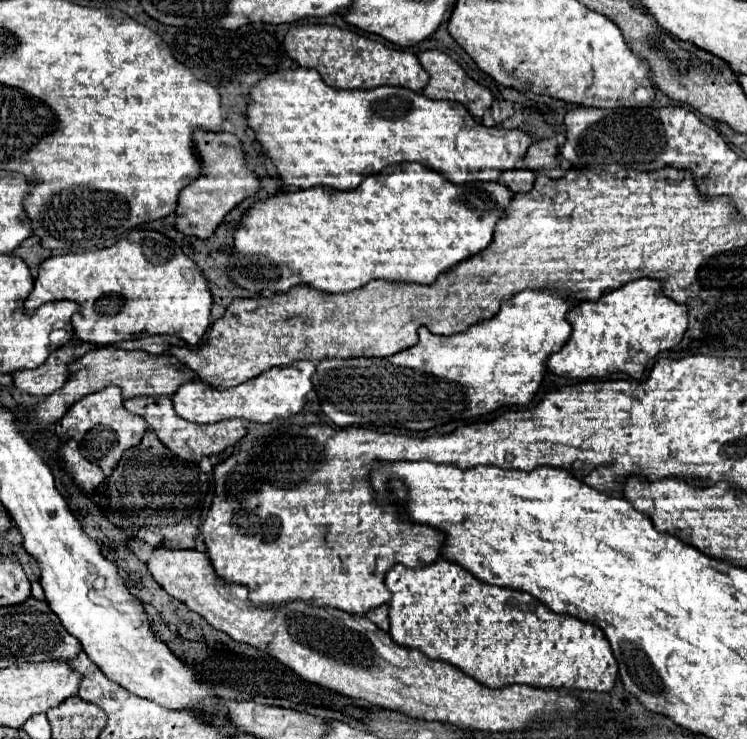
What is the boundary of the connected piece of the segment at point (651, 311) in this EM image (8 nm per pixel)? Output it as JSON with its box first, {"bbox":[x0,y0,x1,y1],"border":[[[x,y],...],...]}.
{"bbox":[548,278,688,378],"border":[[[654,278],[632,280],[596,302],[580,302],[568,314],[572,336],[566,346],[548,358],[548,370],[568,378],[596,378],[614,372],[624,372],[630,378],[640,378],[648,360],[656,354],[674,348],[688,326],[688,306],[676,304],[662,292],[662,282]]]}

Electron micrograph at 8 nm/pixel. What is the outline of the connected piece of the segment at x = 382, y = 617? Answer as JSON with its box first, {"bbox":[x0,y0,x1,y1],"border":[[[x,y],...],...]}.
{"bbox":[366,604,390,630],"border":[[[382,604],[382,606],[366,612],[366,618],[368,618],[370,622],[374,622],[378,628],[388,630],[388,628],[390,628],[390,622],[388,622],[388,604]]]}

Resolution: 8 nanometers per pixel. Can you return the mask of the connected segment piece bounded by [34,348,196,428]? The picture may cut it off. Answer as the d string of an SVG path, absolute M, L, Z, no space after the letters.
M98 348L98 350L90 350L88 354L84 354L84 358L72 362L68 366L70 370L70 378L66 380L66 384L52 392L50 396L46 396L44 402L36 404L34 406L34 414L36 414L36 420L40 426L52 426L56 424L66 412L68 408L78 402L80 398L84 398L86 394L92 394L92 392L98 392L106 386L120 386L122 388L122 396L124 398L134 398L134 396L170 396L178 390L180 384L184 382L190 382L194 380L194 372L190 370L182 370L178 368L176 364L176 358L172 356L166 356L166 354L148 354L148 352L142 352L142 350L114 350L114 348Z

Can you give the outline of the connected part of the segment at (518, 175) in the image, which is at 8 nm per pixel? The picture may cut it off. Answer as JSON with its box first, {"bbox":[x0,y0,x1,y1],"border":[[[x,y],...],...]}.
{"bbox":[498,170,538,194],"border":[[[506,170],[506,172],[502,172],[498,182],[506,184],[516,194],[516,192],[532,190],[536,176],[538,176],[536,170]]]}

